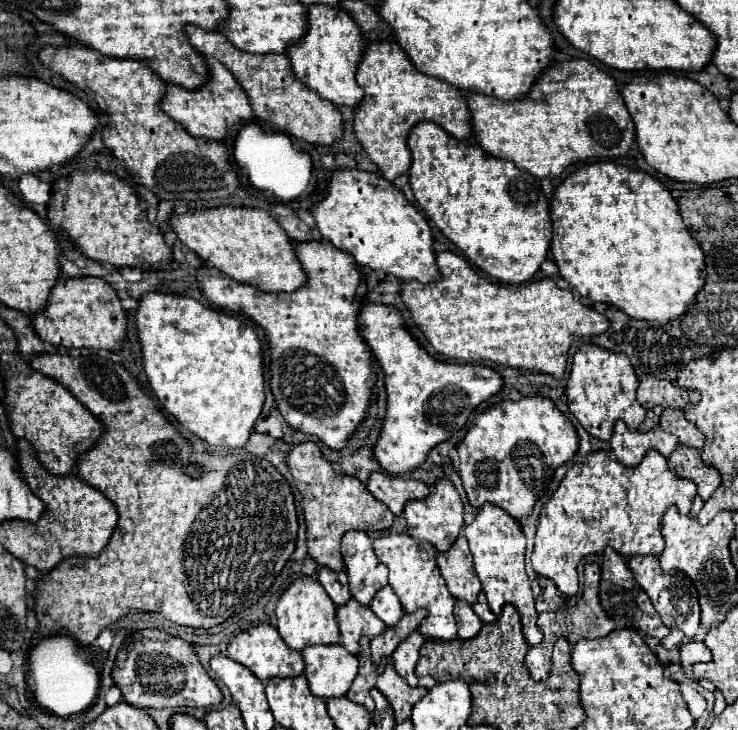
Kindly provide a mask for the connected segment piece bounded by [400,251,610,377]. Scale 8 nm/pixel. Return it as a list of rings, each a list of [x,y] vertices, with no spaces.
[[[450,251],[438,253],[436,263],[442,273],[440,281],[432,285],[404,281],[400,295],[432,347],[448,359],[494,361],[502,367],[562,377],[570,345],[610,327],[606,315],[584,305],[572,291],[558,287],[548,277],[510,287],[494,285]]]

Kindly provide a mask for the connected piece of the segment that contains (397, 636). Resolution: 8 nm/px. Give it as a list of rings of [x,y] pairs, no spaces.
[[[418,609],[414,613],[404,613],[404,617],[390,629],[386,629],[382,635],[372,639],[372,663],[380,665],[382,657],[390,657],[396,647],[412,633],[418,629],[422,619],[426,617],[426,609]]]

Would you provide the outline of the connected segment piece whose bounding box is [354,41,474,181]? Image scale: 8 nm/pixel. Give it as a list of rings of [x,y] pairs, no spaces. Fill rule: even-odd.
[[[396,41],[368,45],[364,59],[358,65],[356,79],[366,95],[354,113],[354,133],[388,181],[394,181],[412,165],[412,155],[406,141],[416,123],[434,121],[452,137],[462,141],[474,135],[466,93],[458,87],[450,87],[450,83],[442,83],[442,79],[420,73]]]

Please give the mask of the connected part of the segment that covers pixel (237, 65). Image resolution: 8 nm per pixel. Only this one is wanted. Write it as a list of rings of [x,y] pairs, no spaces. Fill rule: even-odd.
[[[188,25],[186,35],[188,35],[190,43],[202,55],[210,55],[210,57],[218,59],[232,71],[232,75],[244,87],[244,91],[252,103],[254,115],[260,121],[276,125],[276,129],[280,129],[282,133],[308,141],[308,143],[314,143],[314,145],[332,147],[336,141],[342,139],[344,119],[342,119],[338,107],[328,101],[322,101],[318,93],[310,91],[304,83],[300,83],[300,79],[294,75],[290,59],[286,55],[250,55],[250,53],[234,47],[226,39],[226,35],[222,35],[220,31],[204,31],[196,25]]]

